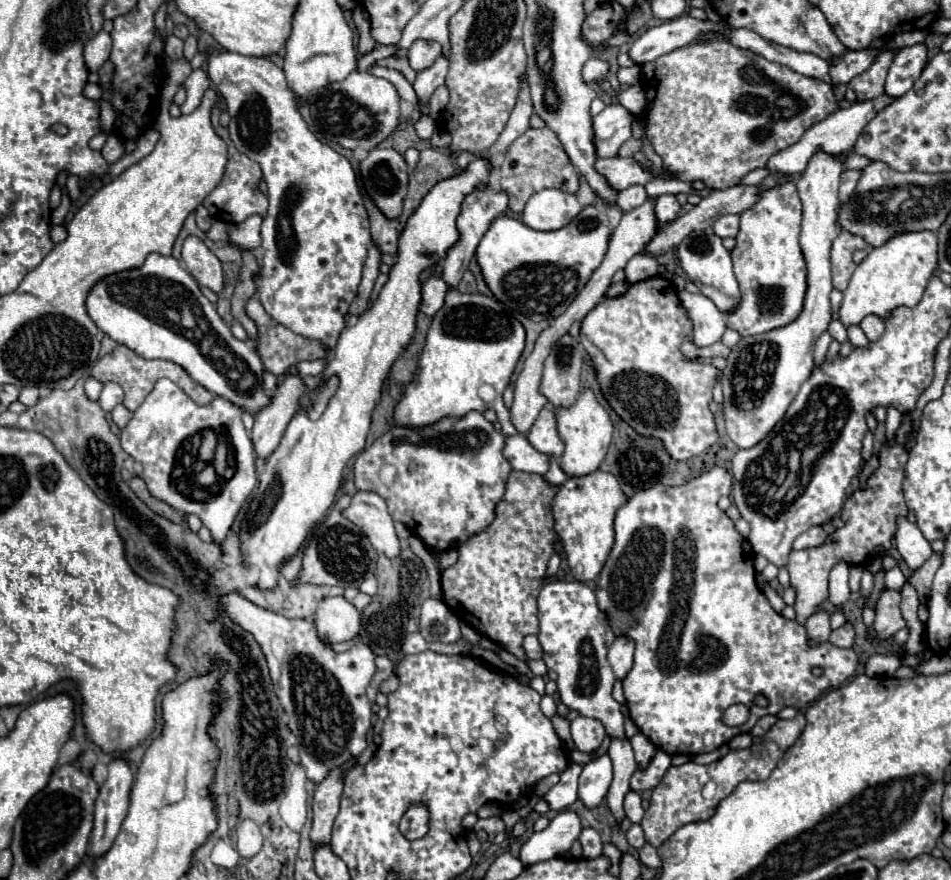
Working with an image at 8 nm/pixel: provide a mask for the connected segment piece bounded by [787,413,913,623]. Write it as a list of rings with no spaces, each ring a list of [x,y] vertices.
[[[905,413],[901,427],[895,433],[895,443],[887,441],[883,443],[879,451],[879,467],[867,479],[867,485],[851,493],[849,499],[845,501],[841,511],[845,527],[835,529],[831,535],[827,535],[827,541],[819,547],[789,553],[787,569],[791,573],[791,585],[797,589],[795,611],[799,623],[805,623],[807,617],[813,615],[813,611],[817,611],[821,603],[829,597],[829,571],[837,563],[845,561],[849,565],[865,565],[877,547],[881,547],[885,553],[893,549],[893,537],[897,533],[897,517],[907,515],[901,481],[903,481],[903,467],[909,457],[907,441],[911,439],[911,433],[913,433],[913,419],[911,413]]]

